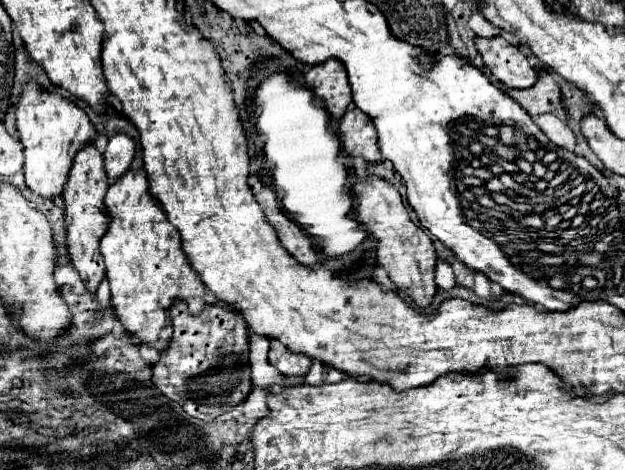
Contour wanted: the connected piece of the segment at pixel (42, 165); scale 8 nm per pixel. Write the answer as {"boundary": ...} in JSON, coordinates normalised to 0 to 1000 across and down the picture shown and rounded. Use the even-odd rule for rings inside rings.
{"boundary":[[[46,172],[37,185],[27,223],[27,274],[40,326],[40,394],[69,423],[88,423],[101,411],[123,321],[139,304],[149,304],[155,291],[155,279],[133,232],[91,198],[59,185],[56,172]]]}

